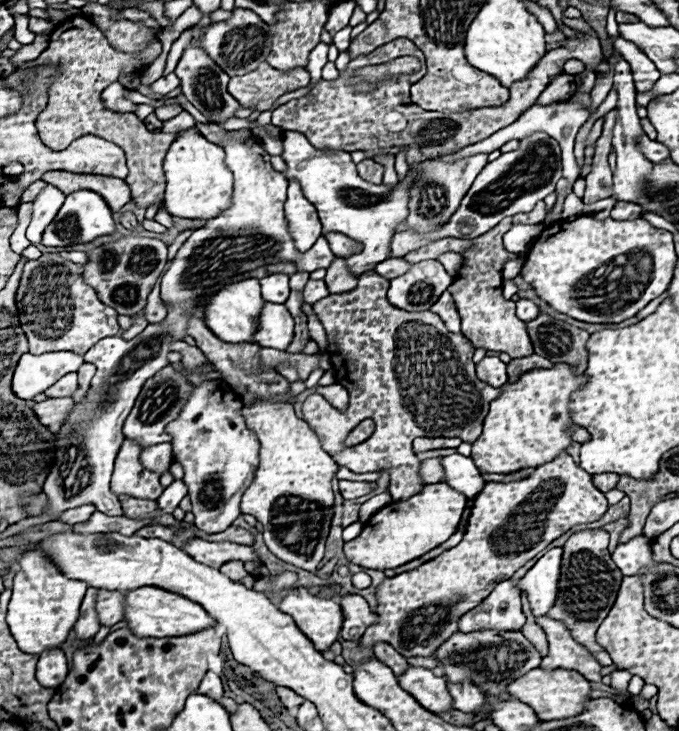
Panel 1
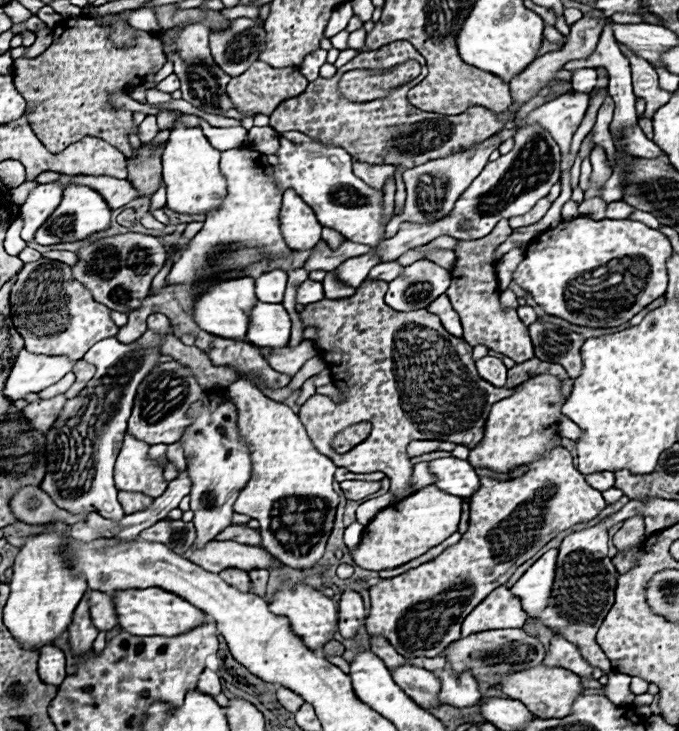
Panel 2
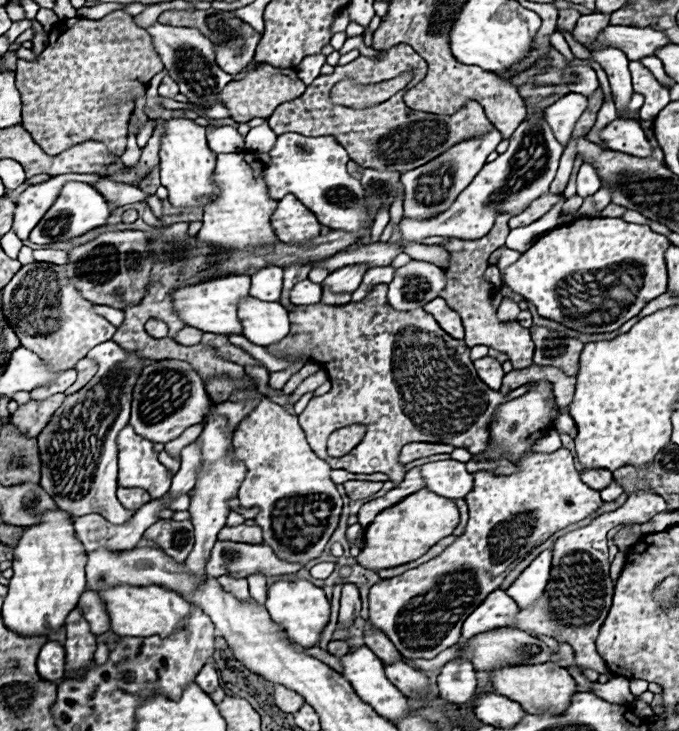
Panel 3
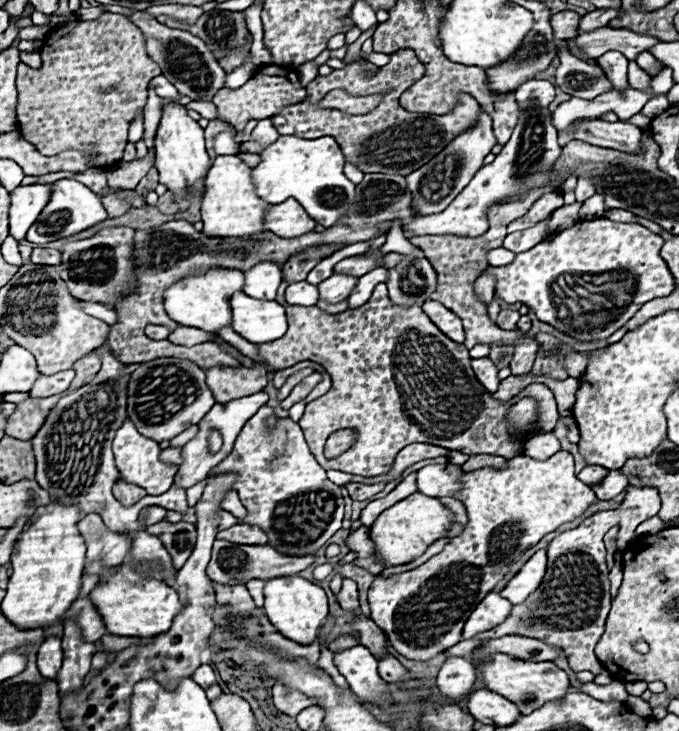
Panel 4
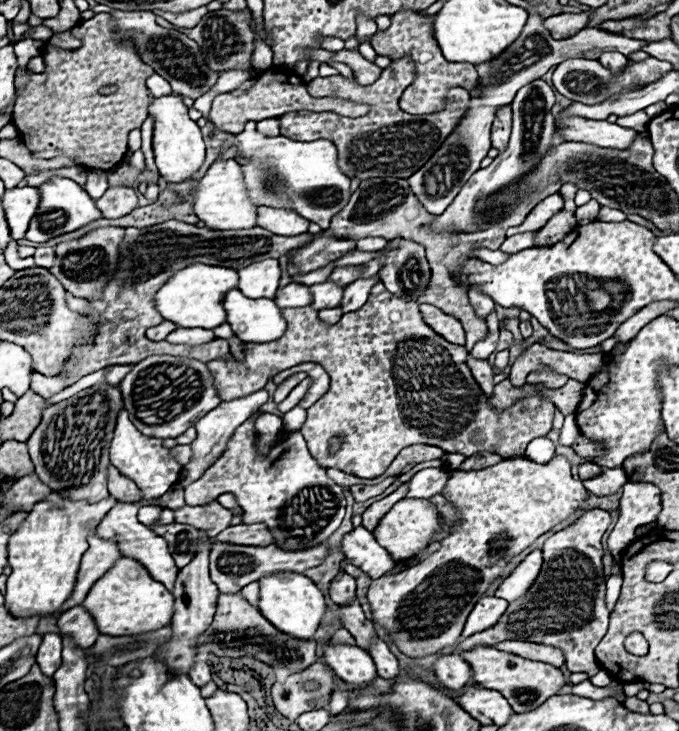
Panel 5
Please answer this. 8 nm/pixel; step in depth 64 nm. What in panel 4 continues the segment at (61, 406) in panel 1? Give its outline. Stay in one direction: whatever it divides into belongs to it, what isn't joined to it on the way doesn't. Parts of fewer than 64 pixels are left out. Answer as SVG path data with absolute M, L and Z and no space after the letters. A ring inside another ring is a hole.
M60 396L50 398L26 398L24 402L16 404L16 410L6 420L4 434L18 438L18 440L30 440L46 420L46 414L50 412L50 406L56 406Z

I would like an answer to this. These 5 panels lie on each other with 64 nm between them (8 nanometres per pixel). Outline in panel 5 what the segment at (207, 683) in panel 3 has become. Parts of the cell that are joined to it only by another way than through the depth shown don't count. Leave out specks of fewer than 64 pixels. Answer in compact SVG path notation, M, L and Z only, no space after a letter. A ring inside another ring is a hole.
M196 662L196 664L190 668L188 676L192 678L192 682L194 682L196 686L204 686L206 682L212 680L212 676L210 676L210 668L208 668L206 662Z

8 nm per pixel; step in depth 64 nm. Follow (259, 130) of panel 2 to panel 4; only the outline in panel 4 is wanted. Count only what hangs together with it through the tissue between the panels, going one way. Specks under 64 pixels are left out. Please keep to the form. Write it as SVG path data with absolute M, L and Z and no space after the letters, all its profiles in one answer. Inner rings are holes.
M270 118L258 120L258 126L252 130L254 142L248 142L244 148L246 148L248 152L258 152L258 150L262 150L262 146L264 146L266 142L274 142L274 138L278 138L278 136L280 136L280 134L276 132L276 128L274 128L274 124L272 124Z

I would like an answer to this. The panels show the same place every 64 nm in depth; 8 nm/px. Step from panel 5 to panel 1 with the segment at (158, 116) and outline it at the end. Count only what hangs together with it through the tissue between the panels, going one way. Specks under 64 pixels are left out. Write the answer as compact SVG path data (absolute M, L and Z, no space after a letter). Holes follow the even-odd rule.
M196 128L180 130L176 140L172 142L166 158L166 198L164 208L172 216L180 218L214 218L230 206L230 186L232 174L224 164L224 150L212 142L208 142Z

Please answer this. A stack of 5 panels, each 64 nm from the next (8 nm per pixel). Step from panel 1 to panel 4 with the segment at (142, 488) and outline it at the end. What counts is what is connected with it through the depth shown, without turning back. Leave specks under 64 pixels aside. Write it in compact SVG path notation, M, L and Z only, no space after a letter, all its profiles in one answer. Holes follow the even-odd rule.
M126 418L124 424L118 428L116 432L116 438L112 442L112 452L114 452L114 460L116 460L116 468L122 476L122 480L130 482L130 484L136 484L140 488L144 488L150 496L160 496L164 494L172 484L174 484L174 476L178 472L178 466L176 464L166 464L160 460L160 452L162 448L158 446L158 442L150 440L150 438L144 438L136 428L134 424Z

